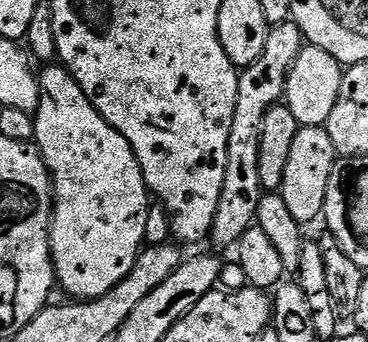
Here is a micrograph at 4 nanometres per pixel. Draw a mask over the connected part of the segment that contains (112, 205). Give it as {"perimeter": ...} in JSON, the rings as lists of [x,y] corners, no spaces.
{"perimeter":[[[62,66],[55,67],[44,73],[41,71],[38,76],[40,100],[34,113],[34,144],[52,175],[52,265],[56,267],[56,283],[72,295],[69,297],[87,302],[114,290],[114,286],[134,270],[134,262],[146,244],[144,235],[150,193],[130,142],[126,142],[126,138],[98,114],[72,75]]]}

